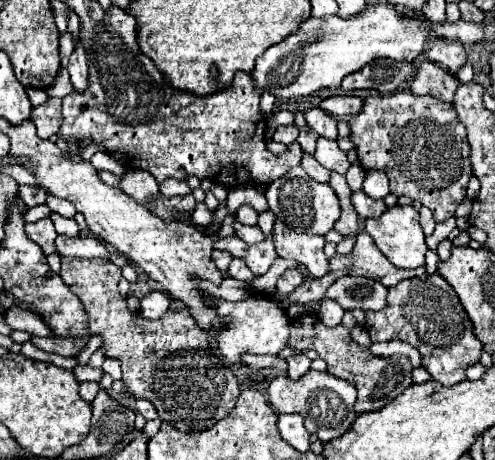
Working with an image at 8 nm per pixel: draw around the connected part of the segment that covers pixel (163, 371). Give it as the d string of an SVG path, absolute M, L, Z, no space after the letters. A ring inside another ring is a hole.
M62 258L62 270L60 278L64 284L80 298L86 314L88 314L88 330L90 336L100 336L106 358L116 358L122 364L124 384L128 388L128 394L134 398L144 398L154 404L158 410L158 416L162 422L172 424L180 432L202 432L212 428L218 420L226 418L230 410L234 408L240 388L238 380L234 376L232 368L224 368L224 362L220 356L212 356L214 348L206 332L202 332L186 306L180 300L172 300L168 312L158 320L146 320L140 312L132 314L126 298L118 290L118 282L122 278L120 268L110 262L108 258L90 258L90 260L78 260L78 258Z

